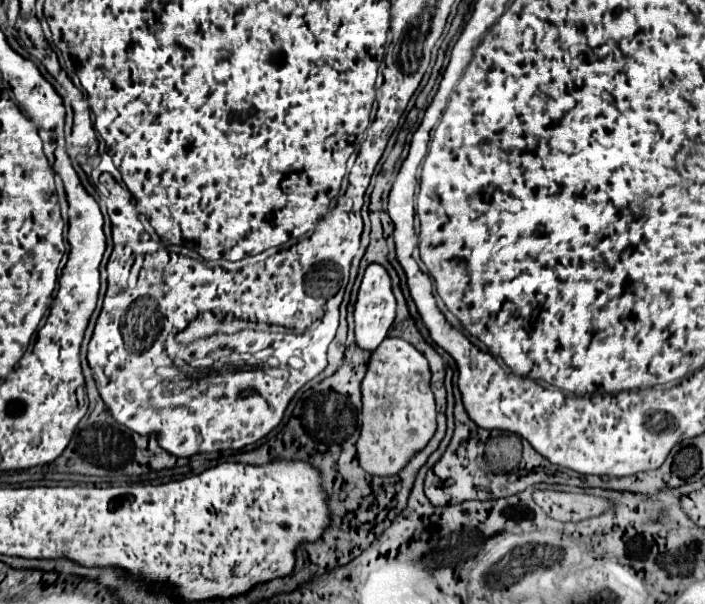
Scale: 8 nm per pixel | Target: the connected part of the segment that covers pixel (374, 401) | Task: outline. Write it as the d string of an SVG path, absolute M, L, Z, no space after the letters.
M386 337L368 361L368 373L360 385L362 391L362 431L356 445L358 461L370 475L394 475L410 461L410 457L424 449L436 431L434 393L430 387L430 367L426 357L408 341L400 337Z

